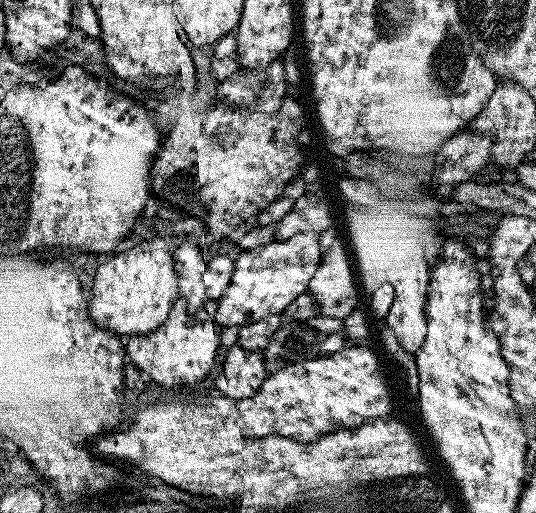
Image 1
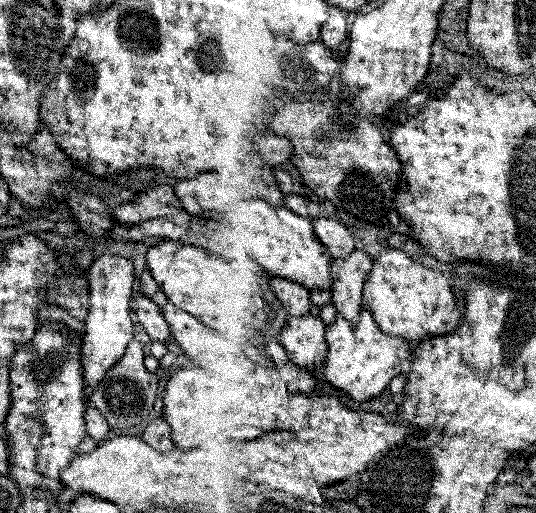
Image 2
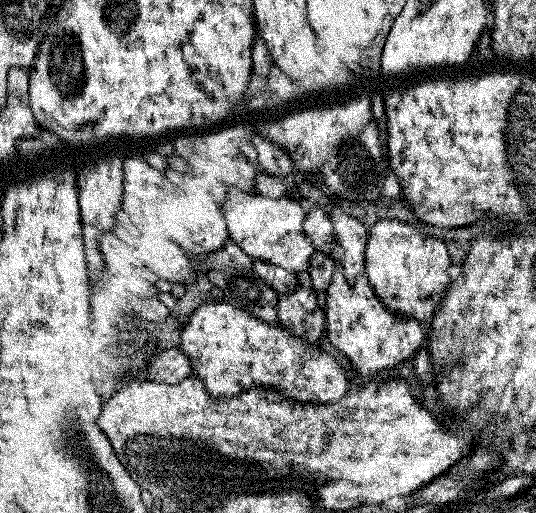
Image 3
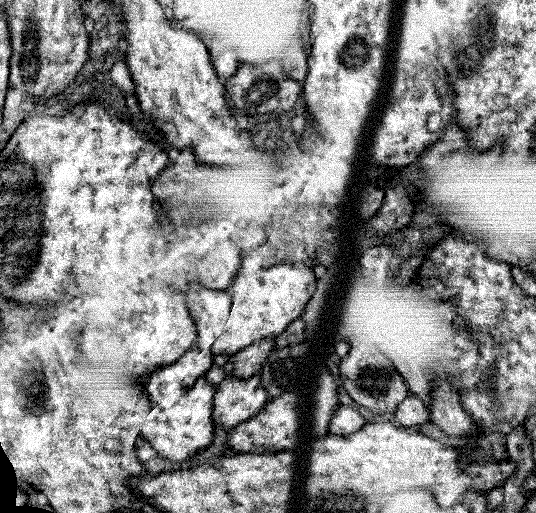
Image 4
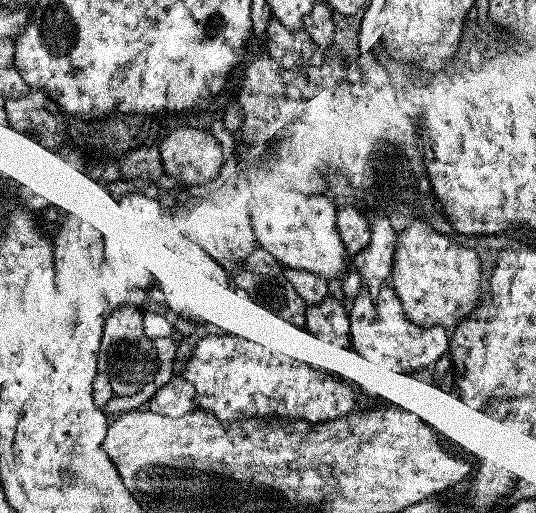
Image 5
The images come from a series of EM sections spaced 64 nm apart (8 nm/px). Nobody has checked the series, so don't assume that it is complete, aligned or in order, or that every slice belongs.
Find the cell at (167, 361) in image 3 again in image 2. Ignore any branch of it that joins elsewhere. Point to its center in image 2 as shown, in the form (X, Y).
(158, 434)

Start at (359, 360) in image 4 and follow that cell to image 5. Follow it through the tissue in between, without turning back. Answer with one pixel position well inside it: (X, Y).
(125, 357)

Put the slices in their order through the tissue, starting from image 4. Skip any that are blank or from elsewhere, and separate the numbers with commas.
4, 2, 1, 5, 3

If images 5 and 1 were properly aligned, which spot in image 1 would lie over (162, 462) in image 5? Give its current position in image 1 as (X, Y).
(416, 466)

